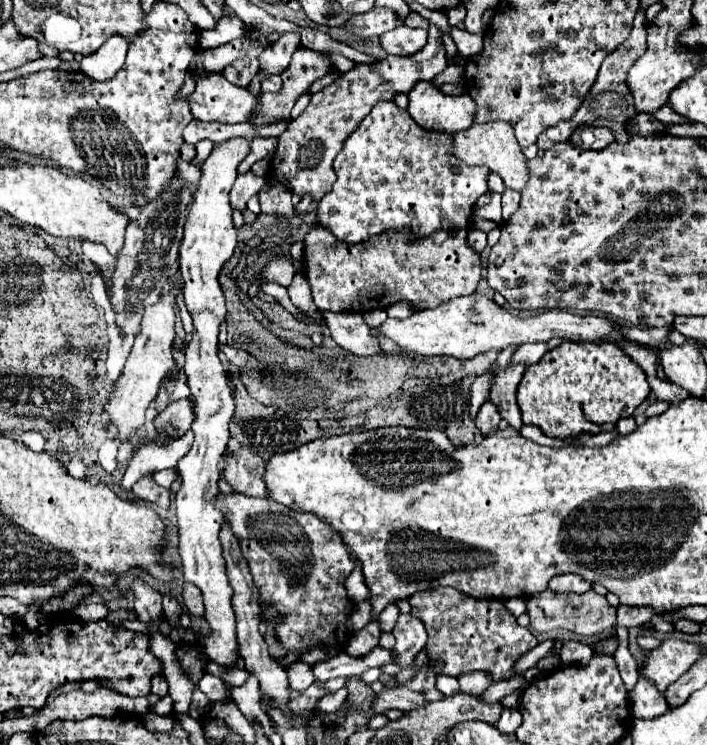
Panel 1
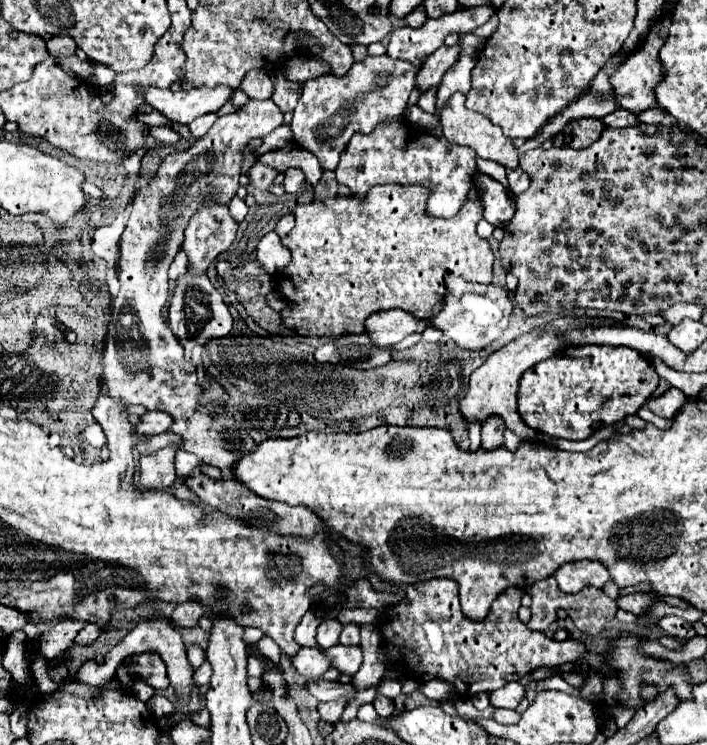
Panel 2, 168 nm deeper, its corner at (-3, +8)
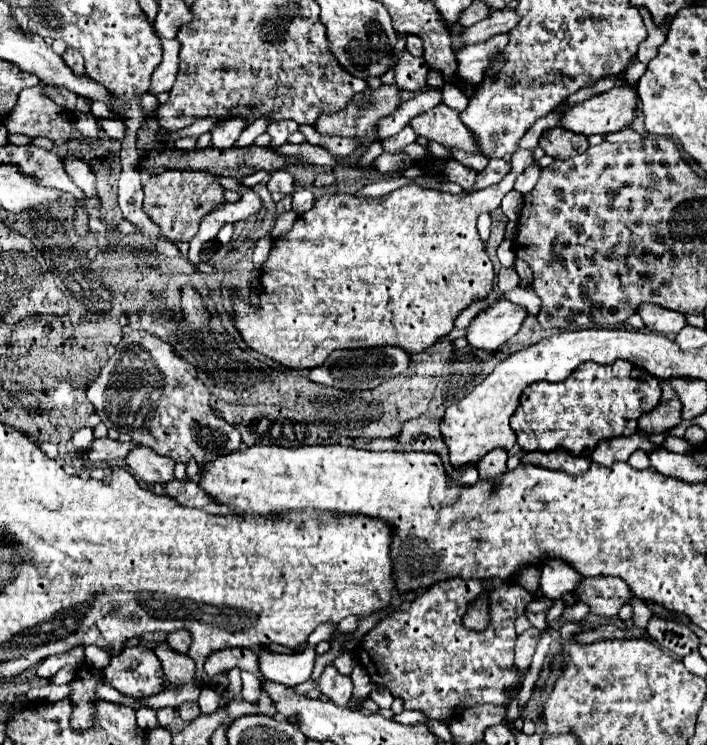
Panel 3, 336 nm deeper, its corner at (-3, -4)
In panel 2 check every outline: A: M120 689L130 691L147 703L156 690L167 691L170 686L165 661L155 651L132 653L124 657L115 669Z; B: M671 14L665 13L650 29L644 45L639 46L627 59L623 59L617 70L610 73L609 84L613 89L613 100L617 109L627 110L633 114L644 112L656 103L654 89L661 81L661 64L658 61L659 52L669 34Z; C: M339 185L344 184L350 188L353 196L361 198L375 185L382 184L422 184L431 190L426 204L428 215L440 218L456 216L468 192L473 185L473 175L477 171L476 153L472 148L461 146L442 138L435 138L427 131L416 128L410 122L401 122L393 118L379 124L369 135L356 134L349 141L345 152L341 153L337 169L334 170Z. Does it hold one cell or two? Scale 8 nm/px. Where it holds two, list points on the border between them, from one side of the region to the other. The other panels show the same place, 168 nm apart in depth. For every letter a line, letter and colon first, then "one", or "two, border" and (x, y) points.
A: two, border (155, 690), (144, 682), (136, 681), (131, 686), (131, 691)
B: one
C: one

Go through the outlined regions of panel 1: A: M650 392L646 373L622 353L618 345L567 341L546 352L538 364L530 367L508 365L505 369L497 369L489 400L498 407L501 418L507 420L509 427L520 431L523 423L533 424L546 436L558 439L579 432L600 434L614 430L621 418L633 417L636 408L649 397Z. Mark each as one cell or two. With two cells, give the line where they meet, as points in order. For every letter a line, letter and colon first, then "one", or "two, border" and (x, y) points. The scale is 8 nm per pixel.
A: two, border (525, 367), (516, 389), (516, 402), (523, 422)

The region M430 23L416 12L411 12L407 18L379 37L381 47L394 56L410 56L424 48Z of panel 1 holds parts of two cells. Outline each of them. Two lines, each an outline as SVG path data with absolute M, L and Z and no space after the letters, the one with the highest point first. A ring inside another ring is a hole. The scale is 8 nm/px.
M411 12L407 18L402 21L405 26L409 26L409 28L422 28L426 31L429 31L430 23L426 18L422 17L420 14L416 12Z
M402 22L379 37L381 47L394 56L410 56L424 48L428 31L422 28L409 28Z

